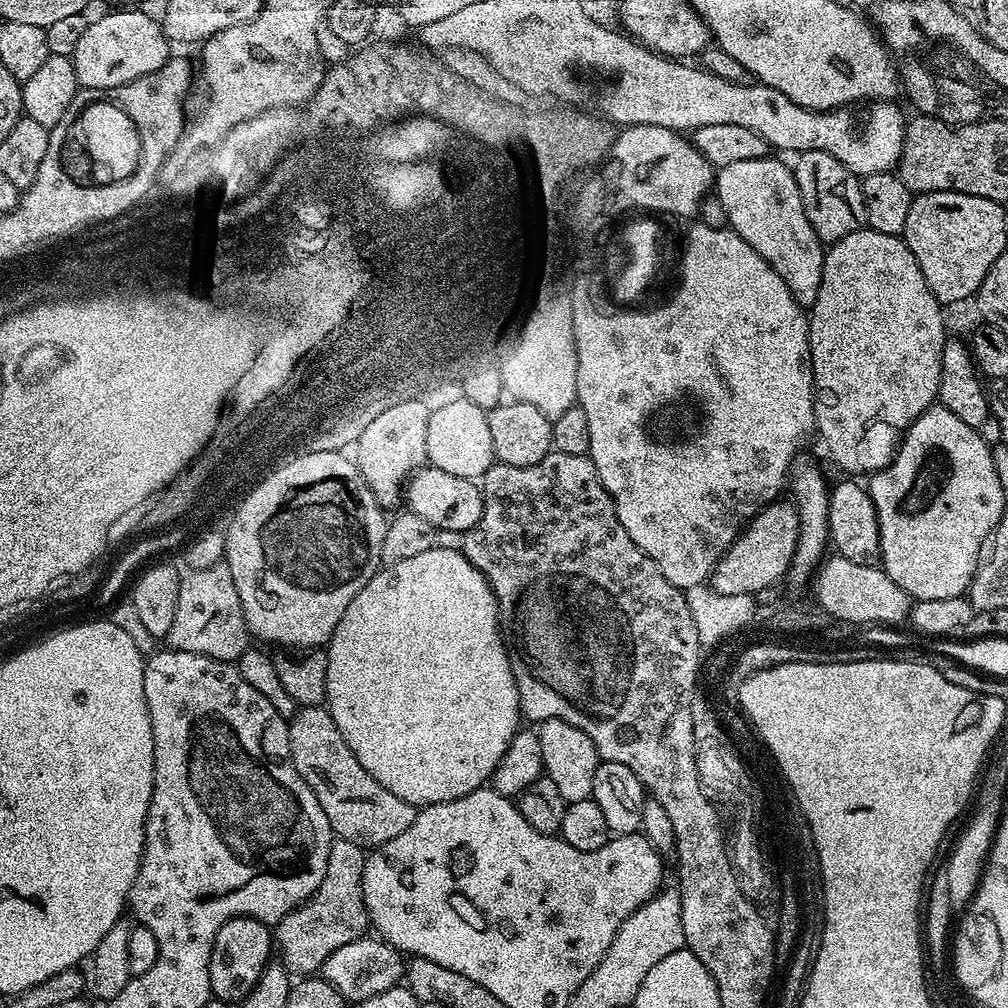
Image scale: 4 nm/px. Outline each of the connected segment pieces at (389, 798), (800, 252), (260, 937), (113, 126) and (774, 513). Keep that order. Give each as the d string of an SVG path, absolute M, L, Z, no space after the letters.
M327 707L300 708L288 720L288 737L293 766L302 774L306 786L314 790L318 806L326 810L326 818L339 839L354 842L365 850L375 850L390 842L390 838L398 838L414 822L417 805L402 802L398 794L390 794L382 782L366 774L362 762L354 758L354 750L346 746L346 738L338 734L338 726L334 726Z
M739 160L719 169L714 176L714 196L722 202L733 232L740 235L786 282L802 306L818 298L822 282L825 245L814 234L802 206L796 173L780 160Z
M235 916L218 930L210 954L210 986L215 999L225 1002L241 1002L254 990L264 969L270 963L268 954L274 950L274 932L269 925L249 916Z
M98 88L98 96L94 98L94 102L90 104L88 100L88 106L82 108L78 116L82 116L82 126L70 122L66 124L66 130L76 130L74 134L82 138L58 140L58 146L68 146L64 148L64 154L70 156L70 160L60 160L66 162L64 168L70 168L68 172L64 172L68 176L68 182L80 188L88 188L88 186L112 188L132 178L136 174L136 170L132 168L136 160L136 126L130 122L126 110L120 104L108 100L106 88Z
M786 498L772 501L741 529L739 538L716 563L708 579L710 587L716 593L725 595L759 595L760 591L770 587L778 578L783 579L787 575L799 537L800 515L795 503Z

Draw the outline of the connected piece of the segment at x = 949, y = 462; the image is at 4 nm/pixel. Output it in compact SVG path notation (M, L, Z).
M939 406L928 408L905 432L903 440L900 441L900 447L897 448L895 456L892 457L892 461L881 472L871 473L869 480L872 481L867 481L866 487L870 498L874 502L874 510L878 514L878 530L880 531L879 563L889 578L898 582L898 586L902 586L902 590L906 590L906 594L913 601L925 600L926 598L954 598L955 596L965 595L969 591L973 578L975 578L976 564L980 560L981 549L985 547L986 541L992 536L1006 509L1006 503L1004 503L1006 490L998 480L997 471L994 468L992 448L986 442L982 442L979 431L966 426L966 422L962 422L962 418L950 414L950 410Z

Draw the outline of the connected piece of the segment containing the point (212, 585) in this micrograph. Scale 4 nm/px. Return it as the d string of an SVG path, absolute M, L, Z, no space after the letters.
M221 562L206 570L189 571L181 575L178 607L174 610L174 622L170 625L166 644L174 650L202 654L206 658L229 662L239 661L240 656L250 647L250 633L242 610L242 598L238 598L238 586L234 586L234 578L230 575L227 563Z

